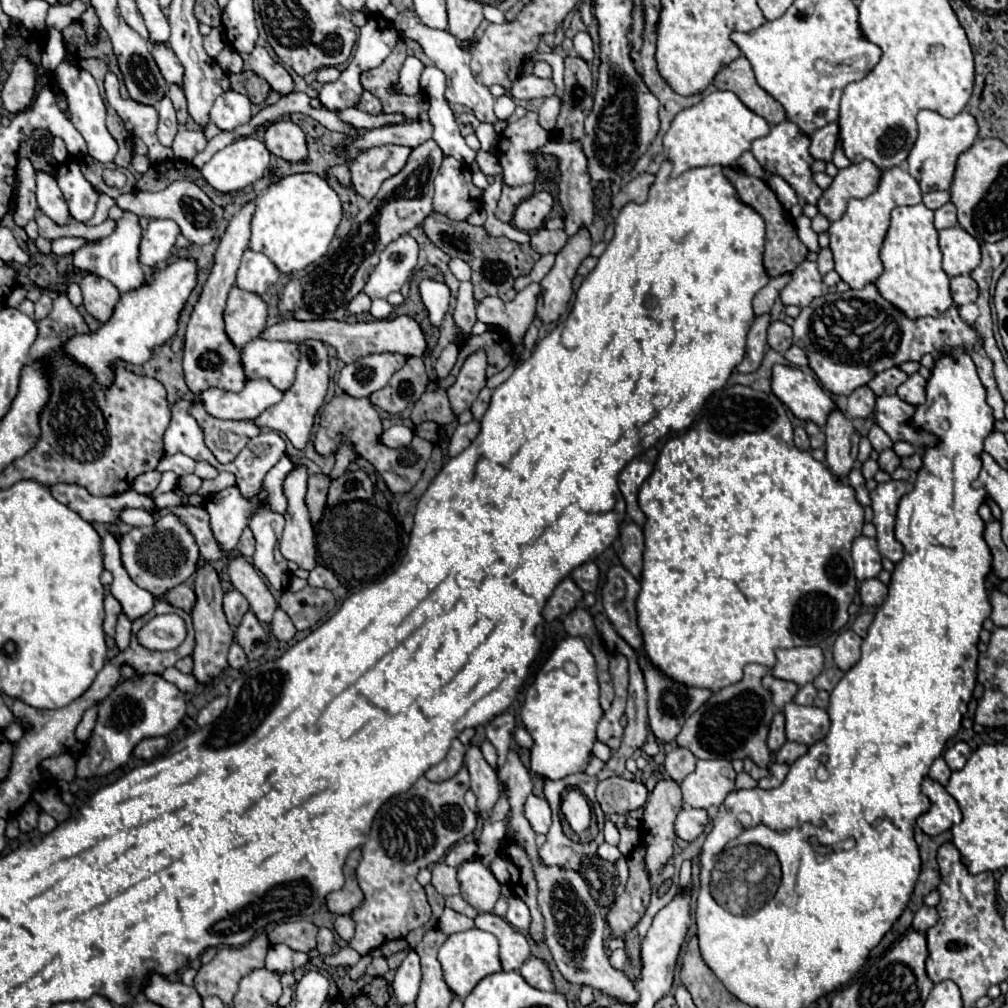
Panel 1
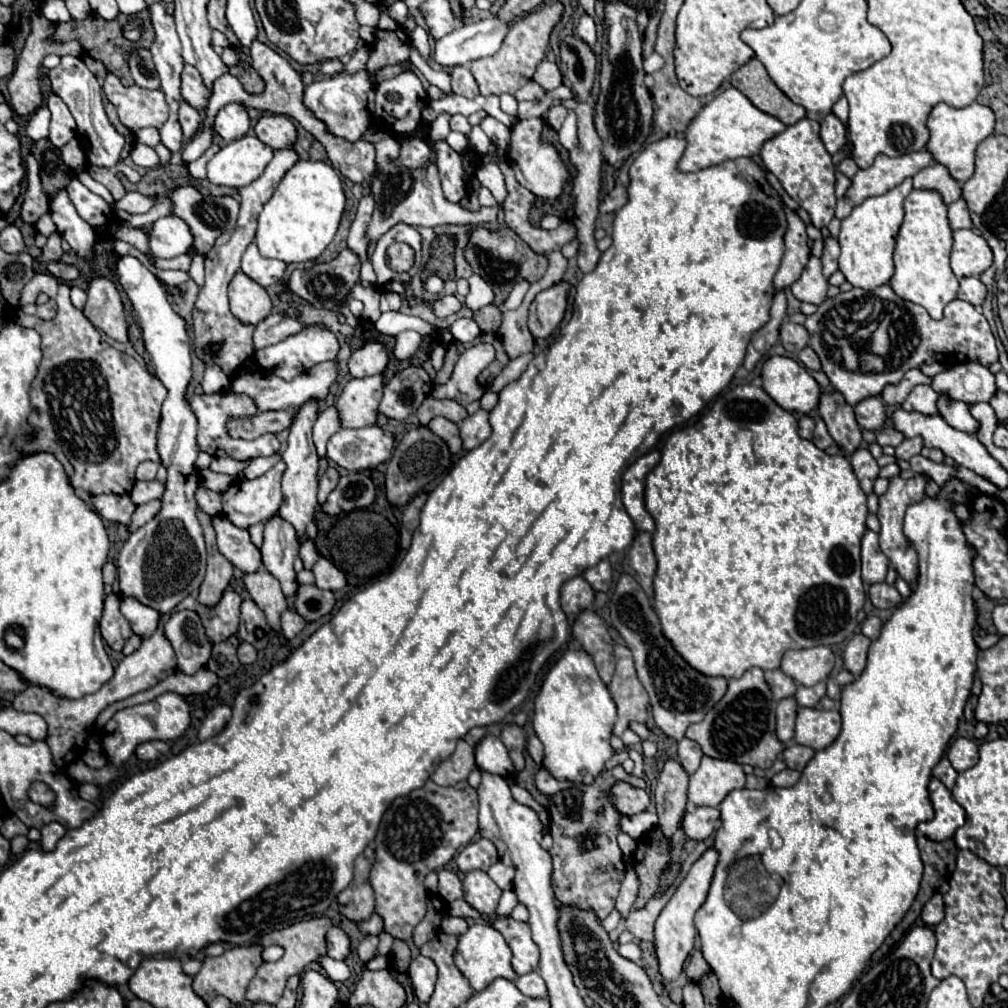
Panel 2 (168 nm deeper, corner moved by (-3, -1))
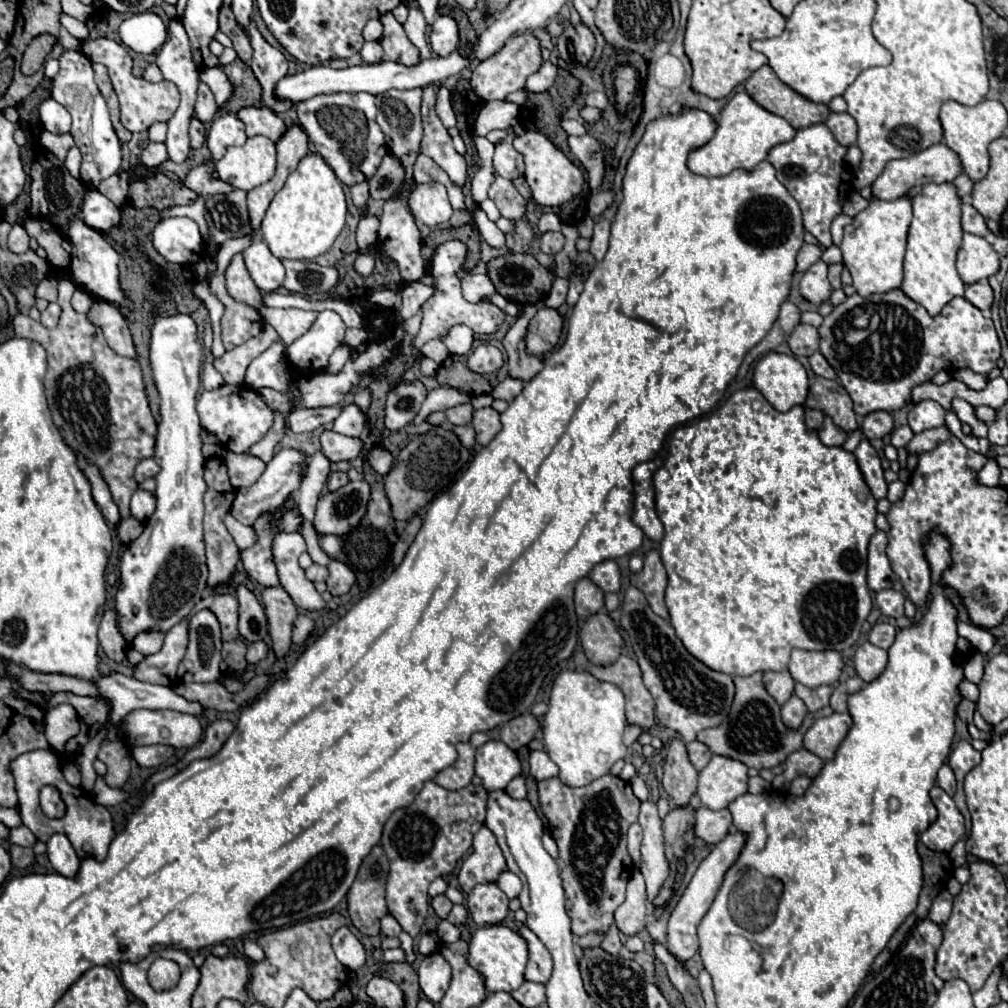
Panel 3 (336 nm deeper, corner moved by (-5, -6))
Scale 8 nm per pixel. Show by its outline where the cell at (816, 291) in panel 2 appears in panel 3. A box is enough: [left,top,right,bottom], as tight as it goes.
[799,260,831,304]

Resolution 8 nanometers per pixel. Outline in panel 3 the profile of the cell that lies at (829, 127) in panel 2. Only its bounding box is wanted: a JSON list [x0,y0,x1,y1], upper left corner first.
[825,112,857,146]

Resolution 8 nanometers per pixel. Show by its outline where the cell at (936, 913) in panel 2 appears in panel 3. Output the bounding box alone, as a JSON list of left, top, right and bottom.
[929,890,953,926]

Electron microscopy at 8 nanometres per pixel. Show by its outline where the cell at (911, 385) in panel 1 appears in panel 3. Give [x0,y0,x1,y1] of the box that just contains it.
[907,400,947,432]

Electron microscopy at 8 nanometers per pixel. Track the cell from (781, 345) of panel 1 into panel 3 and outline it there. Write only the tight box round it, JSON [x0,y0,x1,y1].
[789,324,819,356]

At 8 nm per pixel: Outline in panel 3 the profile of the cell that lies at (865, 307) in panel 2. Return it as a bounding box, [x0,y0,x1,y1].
[819,288,1001,416]

